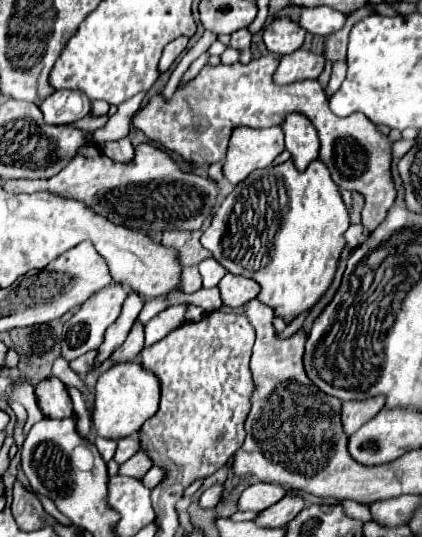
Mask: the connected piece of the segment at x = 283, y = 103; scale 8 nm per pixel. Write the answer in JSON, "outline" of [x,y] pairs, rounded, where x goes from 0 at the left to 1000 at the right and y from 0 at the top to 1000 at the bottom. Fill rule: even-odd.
{"outline":[[[649,102],[597,110],[588,121],[483,121],[455,151],[417,166],[408,184],[365,177],[346,192],[346,199],[336,199],[318,214],[313,233],[327,236],[351,259],[374,263],[393,281],[427,285],[441,300],[455,300],[460,307],[498,307],[512,300],[531,300],[536,270],[555,236],[668,233],[682,210],[706,207],[725,214],[758,248],[754,292],[782,315],[796,345],[863,363],[867,382],[858,393],[858,419],[872,430],[886,430],[910,412],[919,389],[938,371],[924,326],[924,266],[948,259],[948,244],[929,240],[915,255],[858,210],[839,210],[825,218],[791,214],[777,199],[777,184],[768,184],[768,166],[754,151],[711,151],[673,162],[649,158],[645,136],[654,132],[654,121],[659,106]]]}

